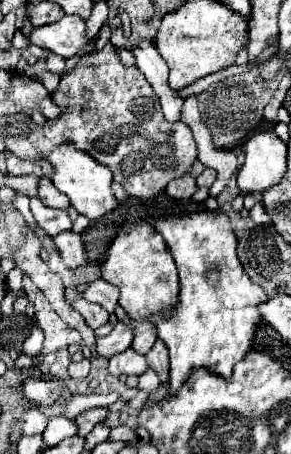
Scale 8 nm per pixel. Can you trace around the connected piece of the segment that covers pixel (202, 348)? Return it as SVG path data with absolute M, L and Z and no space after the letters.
M202 211L182 217L166 217L156 223L156 231L164 237L166 245L172 251L172 257L178 267L180 275L180 305L172 313L170 319L162 317L150 317L150 321L158 327L158 339L162 339L170 351L170 389L168 395L176 395L182 383L192 375L196 369L208 369L210 373L216 373L224 379L232 377L232 369L238 361L244 359L248 351L254 347L254 335L256 329L262 325L262 315L258 305L268 301L268 295L262 291L260 285L252 283L246 271L242 269L242 263L236 255L236 235L230 227L228 215L220 211Z

